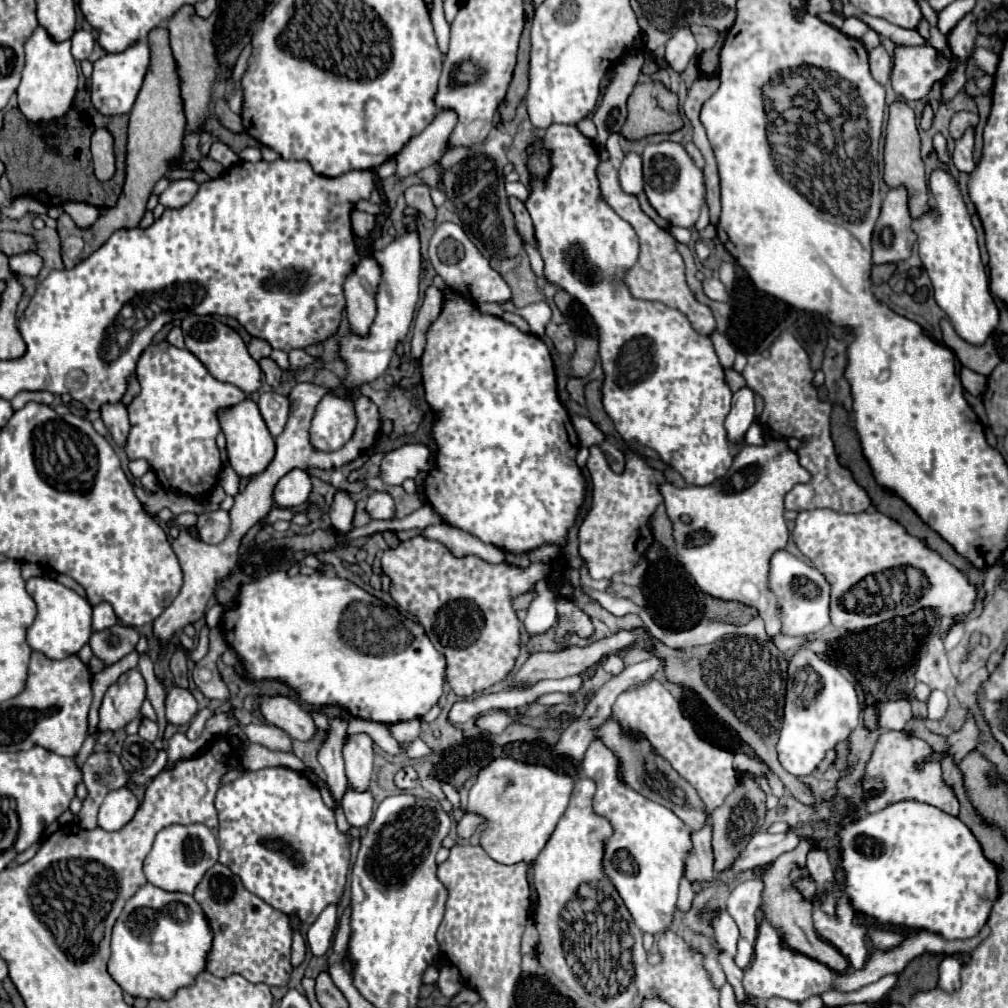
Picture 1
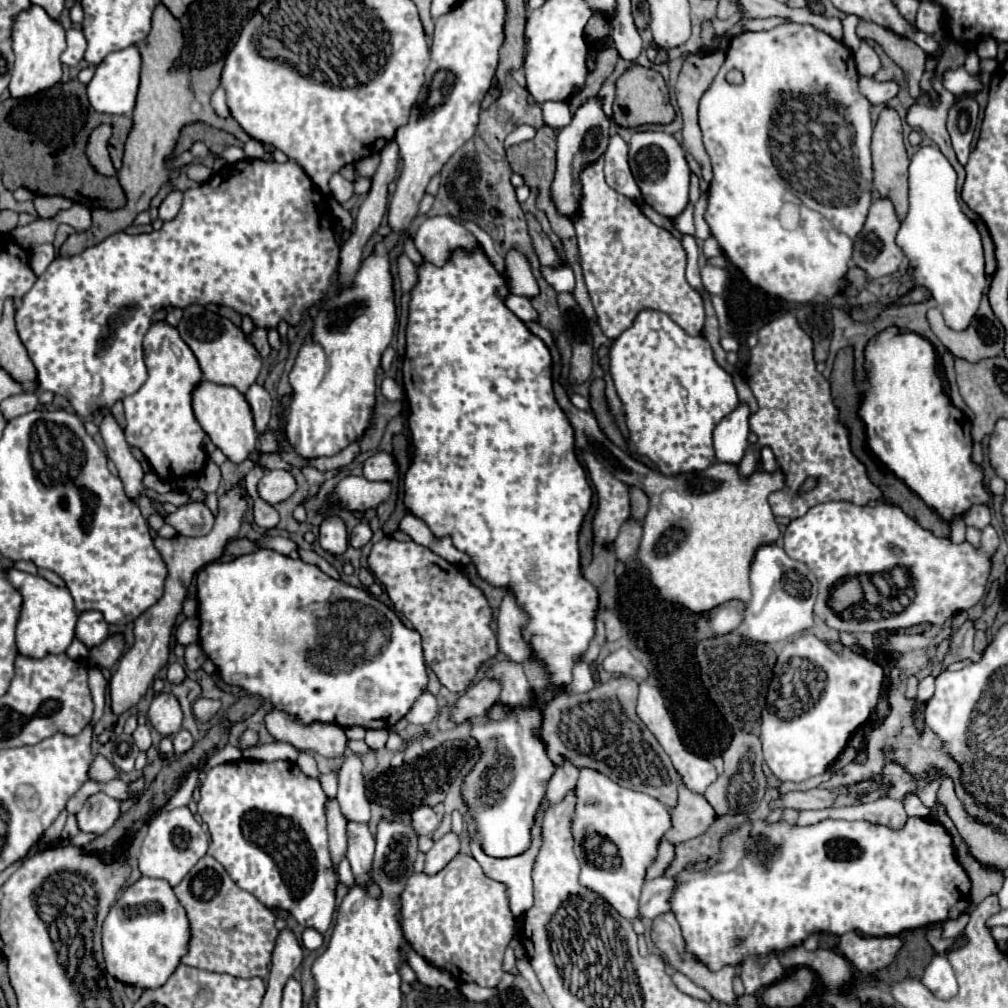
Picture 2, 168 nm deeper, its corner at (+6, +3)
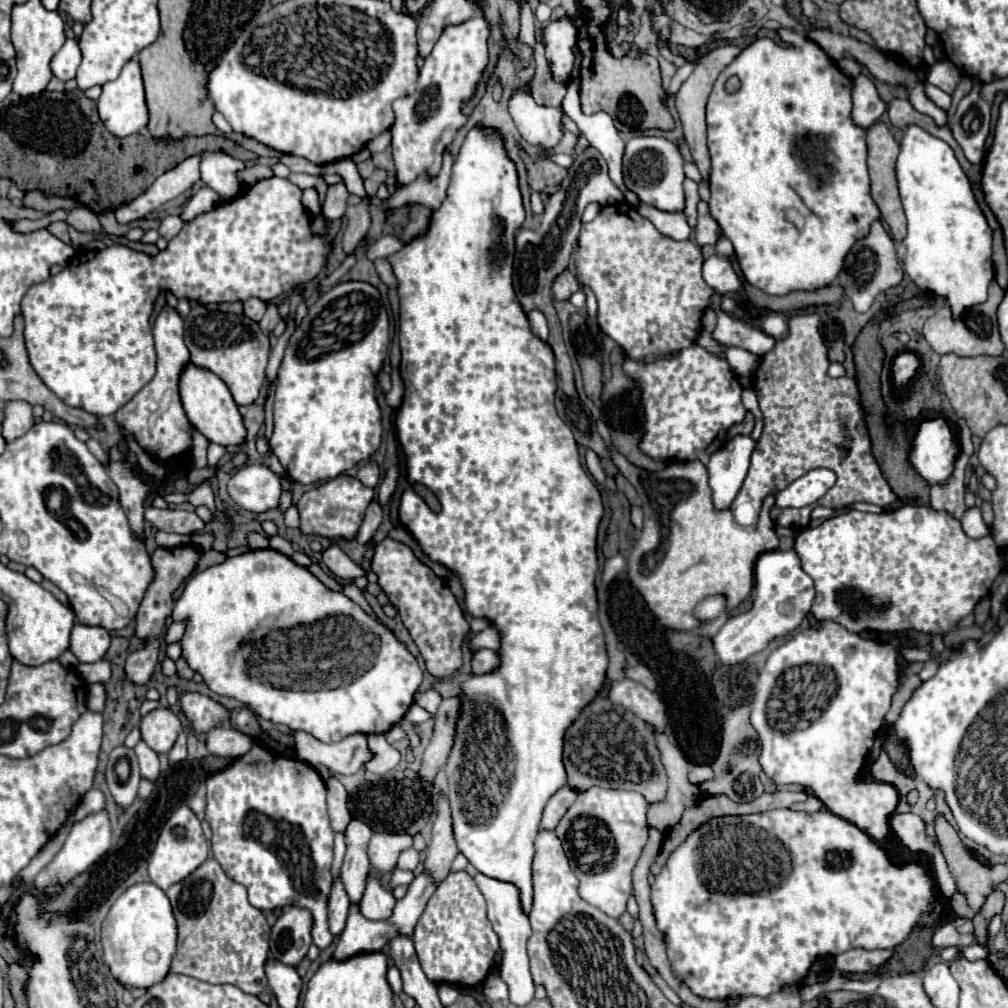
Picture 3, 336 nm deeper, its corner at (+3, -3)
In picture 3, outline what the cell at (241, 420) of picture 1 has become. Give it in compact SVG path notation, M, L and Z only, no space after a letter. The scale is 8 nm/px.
M188 364L180 378L180 398L184 404L184 412L190 420L190 424L204 434L210 442L220 446L242 446L246 442L246 428L244 420L238 412L238 406L228 390L228 386L212 372L196 368L194 364Z

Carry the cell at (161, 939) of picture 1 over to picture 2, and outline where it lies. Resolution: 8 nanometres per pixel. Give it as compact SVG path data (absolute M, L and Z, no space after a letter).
M141 876L135 884L123 888L103 922L103 956L107 972L123 984L139 988L163 986L169 974L173 974L173 970L179 966L181 954L185 954L187 944L189 944L189 920L185 918L185 908L177 902L173 888L165 880Z

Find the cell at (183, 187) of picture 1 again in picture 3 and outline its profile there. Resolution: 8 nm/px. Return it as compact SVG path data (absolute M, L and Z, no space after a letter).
M168 214L168 216L162 220L158 232L160 232L160 236L164 236L166 240L172 240L172 238L180 232L182 224L184 224L184 222L182 222L180 216L172 216L172 214Z

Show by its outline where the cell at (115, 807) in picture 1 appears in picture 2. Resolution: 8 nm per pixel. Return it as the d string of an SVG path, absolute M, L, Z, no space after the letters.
M99 792L91 796L85 806L77 812L77 826L81 832L89 834L105 834L113 822L119 818L121 802Z

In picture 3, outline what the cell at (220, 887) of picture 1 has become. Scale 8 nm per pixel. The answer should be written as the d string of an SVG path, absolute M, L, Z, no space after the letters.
M208 858L188 878L170 886L166 894L172 902L174 916L178 920L178 952L172 960L172 968L170 968L172 972L186 974L210 984L234 984L246 994L260 994L268 988L264 966L268 960L270 926L266 922L266 916L248 902L246 888L230 880L214 858Z

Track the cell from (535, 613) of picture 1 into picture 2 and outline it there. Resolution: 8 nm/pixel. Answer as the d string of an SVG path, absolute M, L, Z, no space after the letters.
M505 594L497 614L497 646L513 662L523 662L531 654L521 638L521 626L525 626L525 612L517 606L513 594Z

